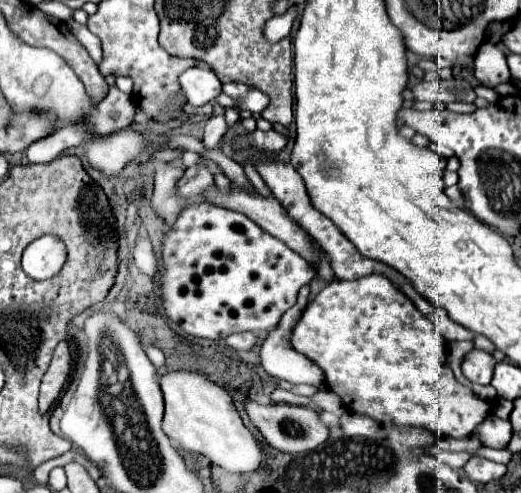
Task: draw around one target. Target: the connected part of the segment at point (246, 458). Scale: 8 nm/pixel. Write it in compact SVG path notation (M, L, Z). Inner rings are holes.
M170 371L160 375L160 389L164 395L164 433L184 451L206 455L212 463L232 473L256 471L262 461L262 449L244 427L230 393L212 383L206 375L194 371Z

